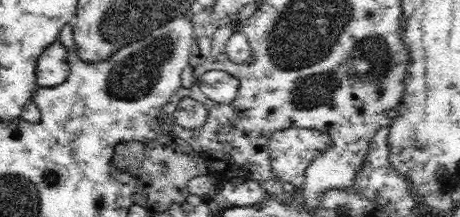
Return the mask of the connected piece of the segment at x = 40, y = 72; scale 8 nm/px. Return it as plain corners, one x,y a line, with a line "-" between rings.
55,41
39,57
36,66
36,84
41,87
59,85
70,75
68,52
60,41

